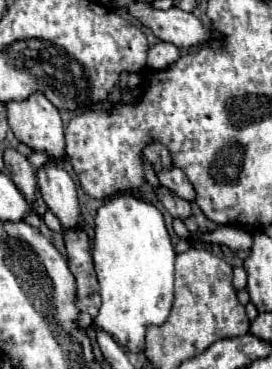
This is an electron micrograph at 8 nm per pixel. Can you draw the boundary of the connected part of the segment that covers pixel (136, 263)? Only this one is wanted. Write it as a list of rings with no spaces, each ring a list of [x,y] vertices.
[[[131,194],[111,198],[97,210],[93,260],[103,298],[103,306],[93,320],[93,326],[107,332],[119,346],[127,348],[129,352],[143,352],[147,328],[165,324],[174,300],[175,250],[174,246],[171,246],[163,214],[153,204],[147,204]]]

